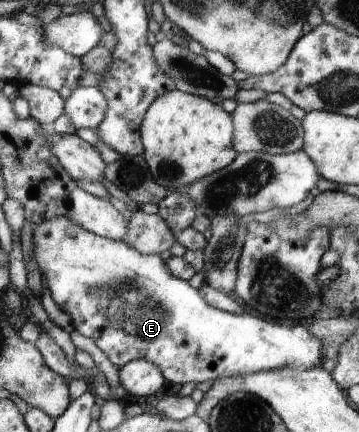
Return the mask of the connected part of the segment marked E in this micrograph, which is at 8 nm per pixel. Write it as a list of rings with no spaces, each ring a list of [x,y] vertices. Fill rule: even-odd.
[[[66,217],[41,222],[33,233],[33,244],[33,257],[39,264],[42,282],[44,279],[48,282],[54,302],[70,314],[76,331],[92,338],[114,366],[146,359],[159,366],[170,384],[182,385],[220,377],[248,377],[260,371],[322,367],[321,344],[308,324],[280,326],[249,313],[229,313],[214,308],[205,302],[198,289],[176,278],[160,255],[145,255],[124,241],[92,234]]]

